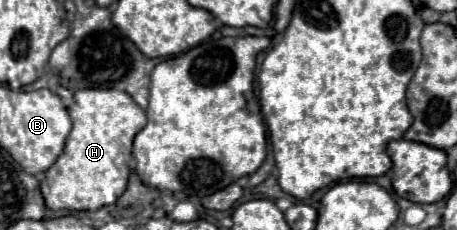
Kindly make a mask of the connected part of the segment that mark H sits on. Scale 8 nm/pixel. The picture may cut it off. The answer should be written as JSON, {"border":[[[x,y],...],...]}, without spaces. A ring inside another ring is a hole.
{"border":[[[80,89],[74,95],[74,103],[68,107],[68,113],[72,119],[72,131],[64,153],[46,171],[46,179],[42,181],[46,207],[96,211],[104,205],[116,203],[126,191],[132,163],[132,141],[146,125],[146,113],[128,93],[118,89]]]}

